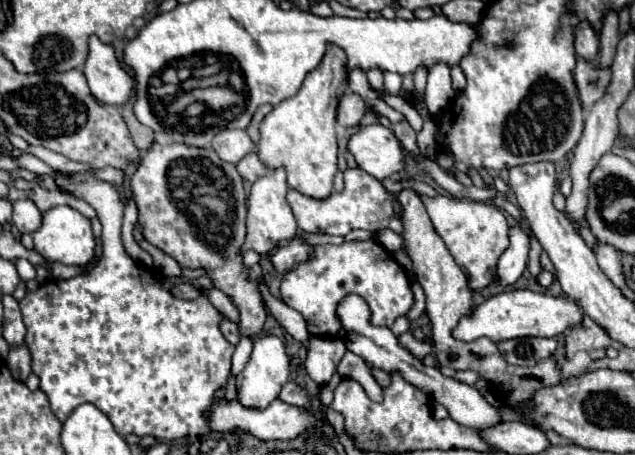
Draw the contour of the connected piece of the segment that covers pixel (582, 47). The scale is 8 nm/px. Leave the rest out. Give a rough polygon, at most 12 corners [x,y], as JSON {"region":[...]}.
{"region":[[588,21],[574,27],[576,53],[592,61],[598,37]]}

